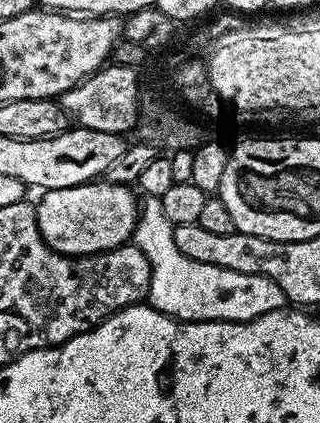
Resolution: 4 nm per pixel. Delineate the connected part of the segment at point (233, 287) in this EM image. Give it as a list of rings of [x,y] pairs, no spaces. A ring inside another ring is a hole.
[[[159,200],[145,202],[136,224],[134,244],[152,264],[152,282],[147,295],[152,308],[178,321],[249,321],[285,308],[284,292],[274,279],[198,263],[182,255],[174,241],[174,226],[161,209]]]

